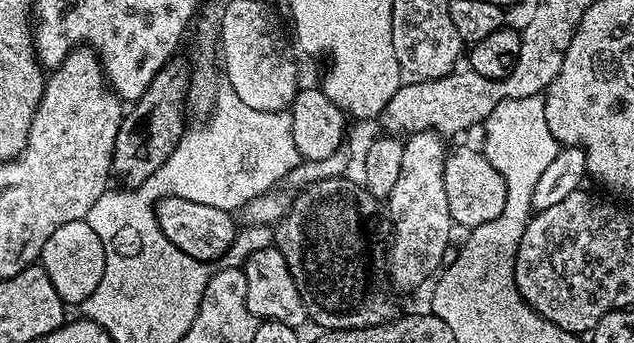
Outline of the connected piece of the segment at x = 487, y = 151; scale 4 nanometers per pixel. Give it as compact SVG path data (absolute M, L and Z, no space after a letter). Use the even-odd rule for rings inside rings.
M536 96L505 99L485 119L483 130L485 143L481 151L506 181L505 203L533 207L535 185L561 150L557 140L546 129L542 100Z

